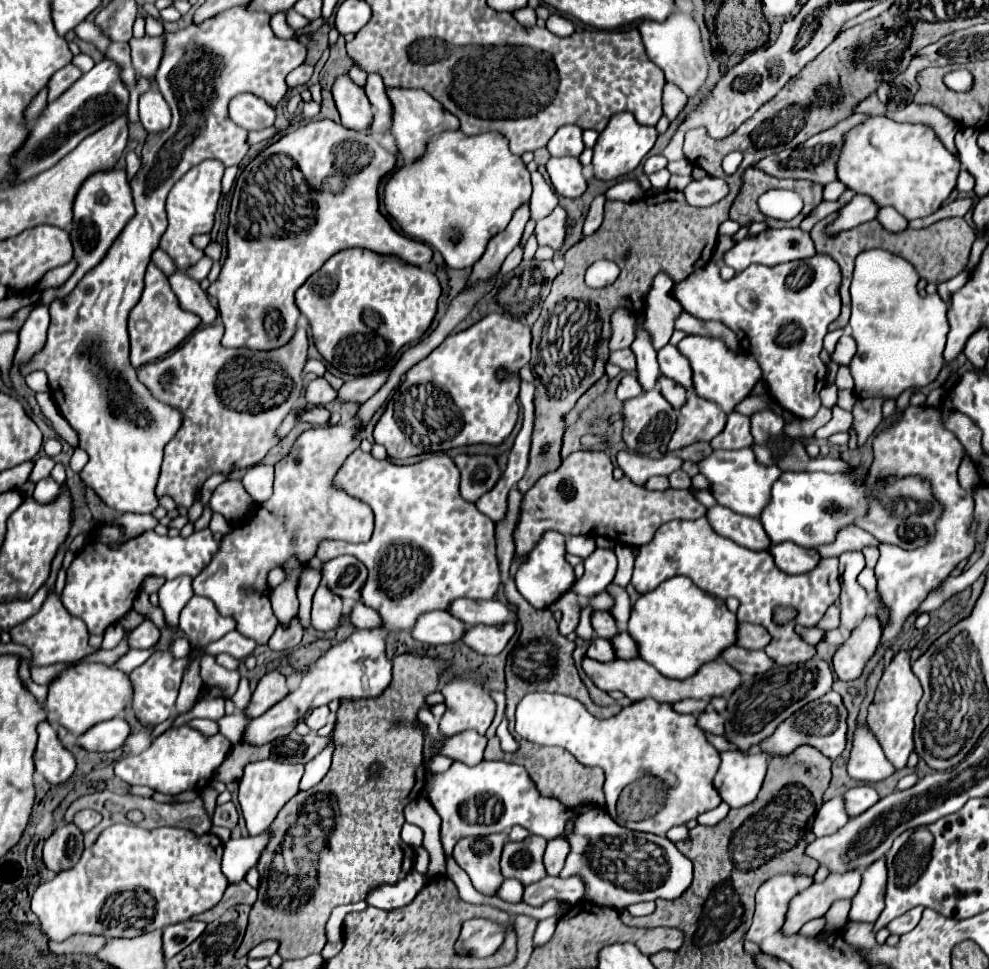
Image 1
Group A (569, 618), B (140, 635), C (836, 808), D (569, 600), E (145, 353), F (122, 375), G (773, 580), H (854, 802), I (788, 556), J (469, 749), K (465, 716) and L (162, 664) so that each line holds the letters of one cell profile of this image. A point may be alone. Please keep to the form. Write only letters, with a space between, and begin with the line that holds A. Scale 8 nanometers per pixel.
A D
B
C
E
F
G
H
I
J
K
L

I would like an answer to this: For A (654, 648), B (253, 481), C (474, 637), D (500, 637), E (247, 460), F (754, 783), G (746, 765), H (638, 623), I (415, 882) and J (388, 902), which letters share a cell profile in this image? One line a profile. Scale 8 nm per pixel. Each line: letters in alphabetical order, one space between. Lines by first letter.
A H
B
C D
E
F G
I J

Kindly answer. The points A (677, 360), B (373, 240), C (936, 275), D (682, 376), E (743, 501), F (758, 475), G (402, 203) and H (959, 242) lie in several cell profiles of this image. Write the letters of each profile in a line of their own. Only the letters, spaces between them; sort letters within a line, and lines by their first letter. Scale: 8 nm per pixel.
A D
B
C H
E F
G

